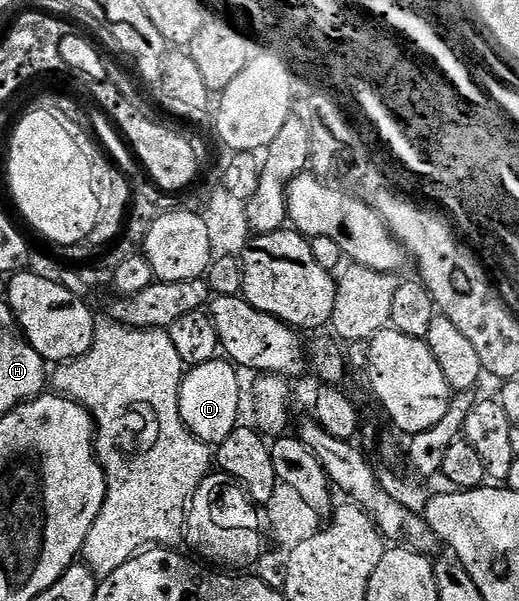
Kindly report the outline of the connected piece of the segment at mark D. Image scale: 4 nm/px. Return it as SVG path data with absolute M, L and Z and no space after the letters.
M217 357L191 368L180 380L180 416L198 437L209 445L218 445L234 433L240 419L240 379L237 368L227 358Z

